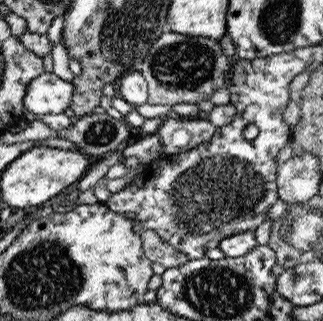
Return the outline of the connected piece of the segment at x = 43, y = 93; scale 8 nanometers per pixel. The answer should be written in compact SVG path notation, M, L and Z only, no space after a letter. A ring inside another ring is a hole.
M45 72L27 84L25 109L37 117L62 114L70 108L73 90L71 81L63 80L53 72Z

